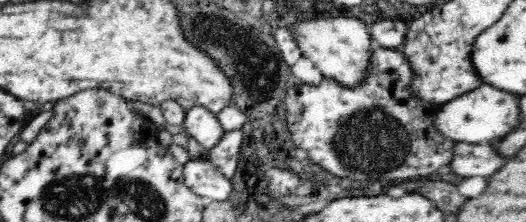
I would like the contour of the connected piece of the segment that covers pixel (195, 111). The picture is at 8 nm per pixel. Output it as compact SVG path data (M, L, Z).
M194 106L186 112L183 126L205 148L212 149L222 139L225 129L215 113L204 106Z

